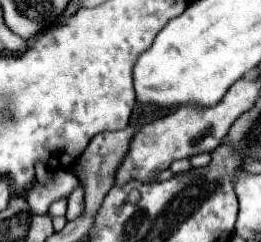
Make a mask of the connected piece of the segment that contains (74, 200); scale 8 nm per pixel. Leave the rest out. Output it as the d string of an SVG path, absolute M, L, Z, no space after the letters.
M76 187L70 195L68 195L68 211L66 211L66 219L72 221L76 217L80 217L84 211L84 187Z

